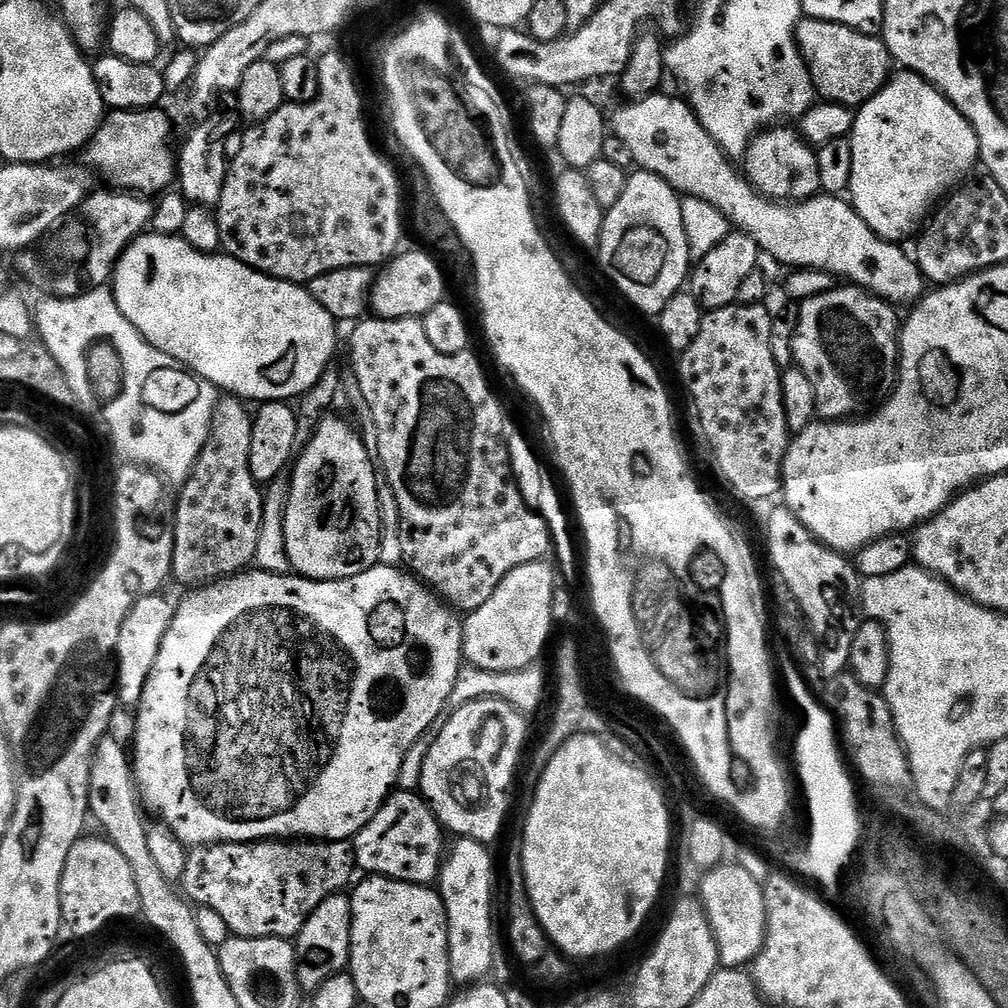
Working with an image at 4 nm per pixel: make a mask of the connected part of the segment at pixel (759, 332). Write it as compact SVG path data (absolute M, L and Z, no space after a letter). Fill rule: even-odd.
M731 304L725 308L714 308L705 311L702 318L702 330L698 330L698 338L694 338L687 350L679 353L680 360L680 380L684 383L684 388L688 391L688 400L692 403L692 412L696 415L696 432L704 439L704 444L708 447L708 452L712 455L712 460L716 463L716 472L732 487L732 492L736 496L741 496L744 502L751 502L758 498L769 497L771 493L782 490L784 483L784 459L788 453L790 443L790 433L786 422L786 410L782 410L782 382L780 377L782 369L778 362L774 360L774 353L771 350L771 324L773 313L767 312L764 304Z

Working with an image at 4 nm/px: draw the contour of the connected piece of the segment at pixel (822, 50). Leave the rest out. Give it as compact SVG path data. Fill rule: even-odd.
M801 19L796 26L796 45L800 48L804 65L808 67L815 95L853 110L881 92L894 72L894 61L888 53L888 46L879 35L868 36L845 24Z

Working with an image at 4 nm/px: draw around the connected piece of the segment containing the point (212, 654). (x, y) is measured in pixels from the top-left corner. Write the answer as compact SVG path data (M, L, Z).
M377 563L376 567L358 574L354 578L345 580L307 580L299 574L279 576L273 572L259 570L245 570L214 584L207 584L204 588L197 588L187 593L181 604L175 605L176 613L170 622L170 630L166 630L166 638L162 638L162 650L158 650L158 658L154 658L154 668L150 670L150 678L146 678L146 686L142 690L142 698L135 709L136 733L132 736L130 744L130 760L132 770L136 776L136 786L140 790L143 807L149 813L157 812L160 815L159 823L168 828L186 846L207 846L209 844L250 844L264 842L269 838L315 838L320 842L330 840L351 841L357 832L370 822L370 818L377 812L390 793L397 787L400 767L408 748L415 742L427 728L441 714L443 706L454 690L455 680L459 676L464 658L464 630L457 613L449 608L443 600L437 598L421 581L411 574L405 574L396 566Z

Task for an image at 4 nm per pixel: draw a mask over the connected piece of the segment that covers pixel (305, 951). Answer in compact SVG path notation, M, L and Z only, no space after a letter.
M333 894L327 896L310 914L308 921L302 926L300 935L295 937L296 973L301 989L311 994L326 982L326 978L334 978L334 974L348 968L348 959L352 953L350 934L352 933L352 901L347 895Z

